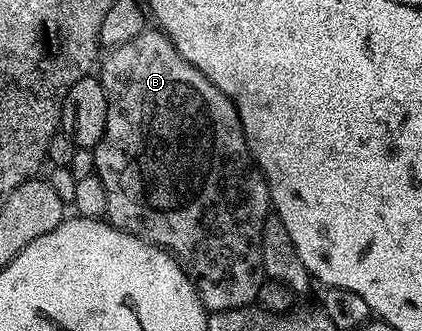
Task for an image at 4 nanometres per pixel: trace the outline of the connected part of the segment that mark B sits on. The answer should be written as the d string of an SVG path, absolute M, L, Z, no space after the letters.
M155 27L110 50L102 58L97 76L107 96L105 131L93 149L95 173L105 183L109 199L106 220L166 249L194 281L201 303L211 313L254 306L265 280L263 228L273 206L271 189L251 155L237 107Z

